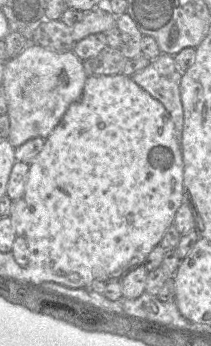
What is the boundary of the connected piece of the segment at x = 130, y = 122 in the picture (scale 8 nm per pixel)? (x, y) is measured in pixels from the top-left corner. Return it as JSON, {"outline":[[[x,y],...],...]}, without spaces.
{"outline":[[[122,73],[115,75],[92,75],[88,76],[83,93],[81,97],[72,103],[65,114],[63,115],[60,123],[55,127],[55,129],[50,133],[50,135],[45,139],[44,146],[40,153],[29,163],[29,172],[27,175],[27,181],[25,186],[25,193],[22,198],[24,198],[27,203],[27,228],[25,232],[25,239],[29,249],[29,263],[26,266],[30,267],[32,273],[31,280],[26,280],[32,283],[43,283],[43,282],[55,282],[70,288],[85,288],[87,285],[91,284],[93,281],[117,281],[121,280],[122,277],[133,270],[134,268],[143,265],[148,254],[156,247],[160,245],[160,241],[165,234],[166,230],[174,222],[175,214],[180,207],[180,205],[185,200],[185,185],[184,185],[184,160],[183,160],[183,149],[182,149],[182,130],[176,130],[174,122],[171,119],[170,114],[164,105],[152,97],[147,91],[141,88],[131,77],[126,76]]]}

